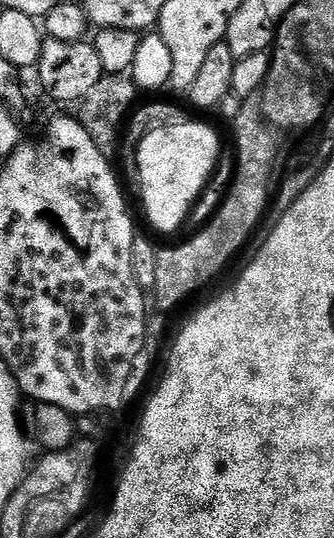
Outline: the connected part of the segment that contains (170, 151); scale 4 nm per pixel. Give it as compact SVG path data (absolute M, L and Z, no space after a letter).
M189 118L181 126L161 126L146 132L138 141L139 192L143 195L143 212L159 232L175 232L187 220L191 207L207 188L215 163L219 160L219 136L207 124Z

